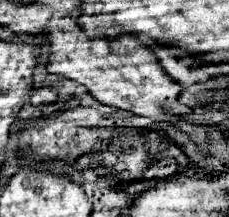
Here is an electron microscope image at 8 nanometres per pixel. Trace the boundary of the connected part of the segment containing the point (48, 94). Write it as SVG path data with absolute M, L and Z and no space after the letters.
M41 87L37 89L33 95L31 95L31 103L37 107L37 105L47 105L47 103L53 103L55 99L55 93L51 87Z

